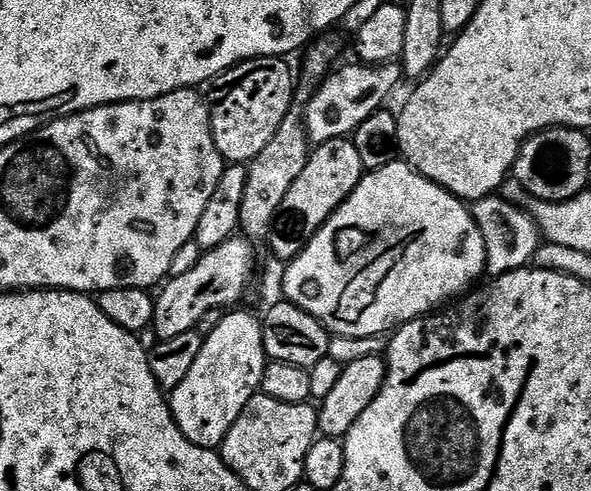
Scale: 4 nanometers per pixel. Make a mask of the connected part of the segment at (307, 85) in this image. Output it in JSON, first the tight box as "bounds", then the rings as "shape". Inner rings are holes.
{"bounds":[239,36,341,244],"shape":[[[321,36],[303,51],[304,67],[298,70],[298,81],[295,83],[295,101],[286,112],[282,124],[271,137],[266,148],[247,163],[246,192],[242,192],[242,212],[240,213],[239,233],[253,244],[263,243],[272,232],[272,225],[278,216],[278,208],[282,208],[282,200],[286,200],[286,192],[290,192],[290,184],[302,176],[302,168],[306,168],[310,143],[308,129],[304,123],[304,108],[314,97],[316,90],[325,78],[332,73],[341,61],[340,46],[332,36]],[[336,62],[336,63],[335,63]]]}

